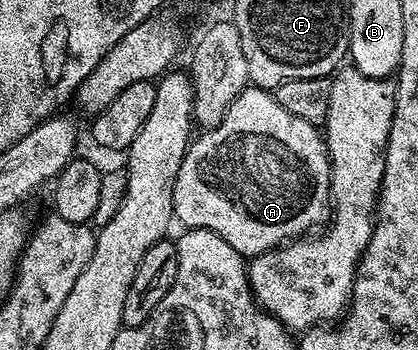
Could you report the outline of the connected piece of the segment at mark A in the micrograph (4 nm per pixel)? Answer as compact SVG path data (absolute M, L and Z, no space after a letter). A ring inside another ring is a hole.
M253 85L239 93L232 101L232 105L224 113L223 119L215 127L203 130L202 136L195 138L186 149L186 156L180 165L180 173L176 177L174 186L174 218L183 228L203 227L215 231L232 249L236 249L244 257L262 255L265 251L272 251L275 247L283 246L287 241L293 241L305 236L317 223L325 224L331 213L330 205L330 153L326 150L326 141L323 132L308 121L300 121L300 117L292 117L288 109L283 109L269 90Z

